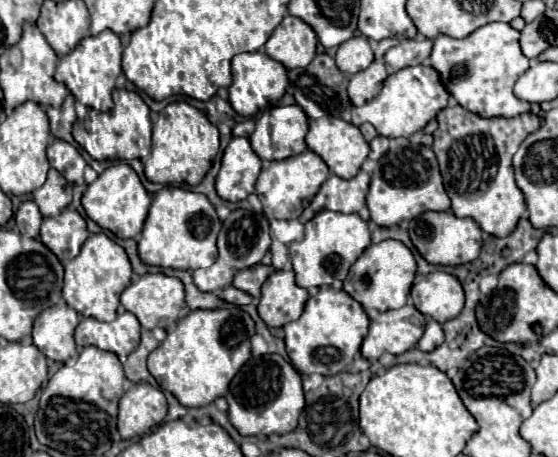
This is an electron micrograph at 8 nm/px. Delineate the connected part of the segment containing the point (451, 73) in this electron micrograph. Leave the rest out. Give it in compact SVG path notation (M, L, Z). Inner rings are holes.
M488 23L464 39L452 39L438 35L430 55L432 67L442 75L442 83L454 95L454 99L468 111L492 117L512 117L528 113L530 105L514 95L514 83L528 69L528 57L520 51L518 31L508 23Z

